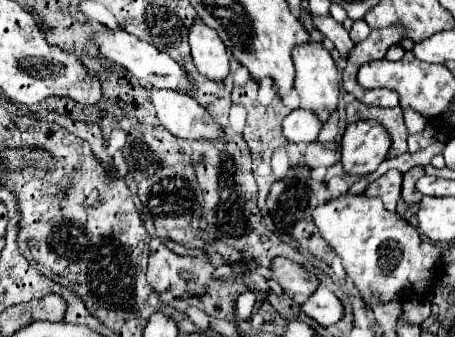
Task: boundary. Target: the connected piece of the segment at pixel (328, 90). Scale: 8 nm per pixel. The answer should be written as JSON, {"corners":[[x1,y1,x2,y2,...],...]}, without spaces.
{"corners":[[307,41,303,45,293,47,293,63,297,69,295,91,301,97,301,107,317,113,319,119,325,123,331,111,337,109,337,101,339,101,339,71,335,67,335,61,331,59,331,51,325,49,323,43]]}

